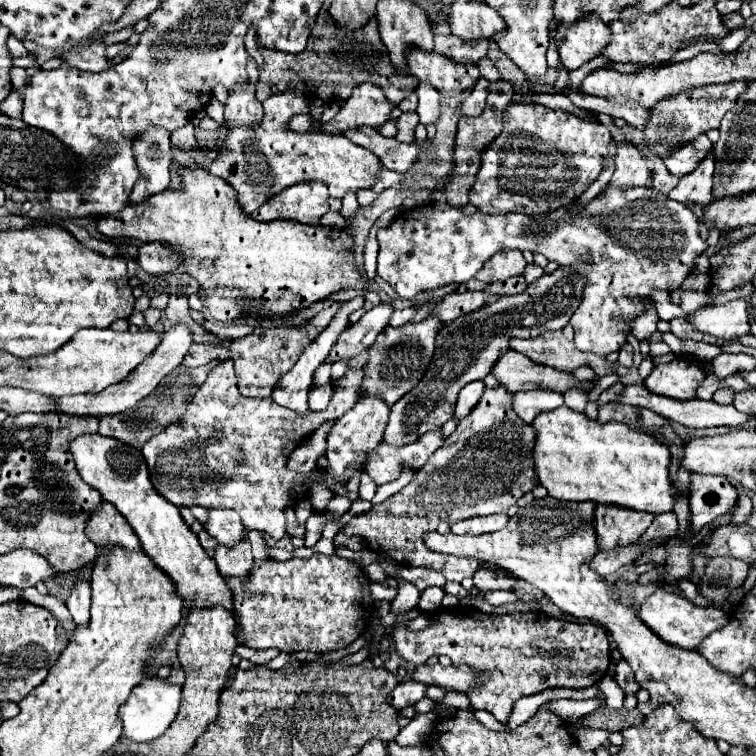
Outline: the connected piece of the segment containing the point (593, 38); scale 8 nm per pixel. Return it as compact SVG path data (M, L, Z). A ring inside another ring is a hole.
M583 16L583 20L565 26L557 22L555 44L561 56L561 64L567 70L575 70L589 62L593 56L611 40L611 30L607 24L601 24L599 16Z

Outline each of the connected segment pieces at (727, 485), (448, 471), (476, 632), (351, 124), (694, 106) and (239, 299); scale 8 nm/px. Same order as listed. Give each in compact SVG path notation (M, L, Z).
M691 474L691 528L697 532L737 502L737 488L725 476Z
M501 386L497 390L485 390L479 404L471 410L469 416L459 420L455 432L445 440L445 444L429 458L429 462L417 472L411 484L407 484L401 492L389 496L385 502L375 504L369 512L353 516L343 528L345 534L355 534L367 540L369 548L381 552L401 566L427 566L443 572L449 582L461 582L463 578L471 578L480 567L480 561L471 557L456 557L431 551L423 546L423 534L427 530L435 530L439 522L453 524L463 518L479 516L479 514L501 514L507 512L509 506L517 502L519 496L537 486L537 478L533 472L533 450L535 432L529 424L519 420L511 412L511 394L503 394Z
M457 604L451 608L441 608L431 616L431 626L417 632L411 632L407 628L409 620L413 620L417 614L411 610L409 614L403 614L393 630L391 640L395 642L397 654L419 666L425 664L431 656L447 654L453 664L469 664L479 672L479 678L485 682L481 688L471 690L467 696L471 700L471 706L475 710L487 710L491 712L499 722L507 722L511 716L511 708L515 700L521 696L537 694L547 688L587 688L593 686L597 680L601 680L609 666L609 640L603 628L595 624L581 624L581 622L569 622L561 618L551 618L545 612L515 612L515 614L483 614L473 606Z
M365 82L353 88L351 98L345 102L345 106L331 122L321 126L321 132L339 134L347 128L357 128L357 126L379 128L389 120L393 108L395 106L385 98L383 88Z
M747 82L713 84L713 86L681 92L679 96L671 96L667 102L659 102L651 110L649 128L643 130L645 140L651 144L667 144L669 148L675 148L677 144L685 144L693 140L697 134L703 134L711 128L719 128L719 122L733 108L735 100L739 98L741 92L745 92L745 88L747 88Z
M179 168L183 188L167 188L159 194L147 196L139 204L127 202L115 216L97 218L97 230L109 238L129 236L143 242L167 242L183 252L185 262L177 272L187 272L199 282L199 296L215 320L233 320L239 316L275 316L289 314L305 308L317 300L343 288L363 288L367 282L355 268L353 260L345 254L351 250L353 240L345 230L325 226L303 226L299 222L275 220L257 222L243 216L241 206L235 202L235 190L205 168Z

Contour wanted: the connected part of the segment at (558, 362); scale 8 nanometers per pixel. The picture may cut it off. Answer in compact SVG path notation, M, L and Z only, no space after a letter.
M565 326L563 330L549 330L543 332L537 338L511 338L509 348L523 352L537 364L547 364L551 368L559 368L559 371L574 371L579 366L589 366L595 372L595 380L613 374L619 366L619 362L609 362L603 356L595 356L589 352L581 352L573 348L573 328Z

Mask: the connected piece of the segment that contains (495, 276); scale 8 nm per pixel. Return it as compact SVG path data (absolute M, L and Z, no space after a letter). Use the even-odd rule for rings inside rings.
M501 250L495 256L491 256L491 260L487 260L487 264L477 272L477 280L481 282L505 282L513 276L521 276L525 272L525 258L523 252L515 252L515 250Z

